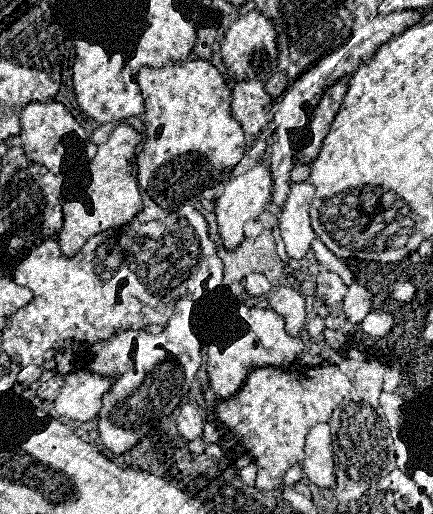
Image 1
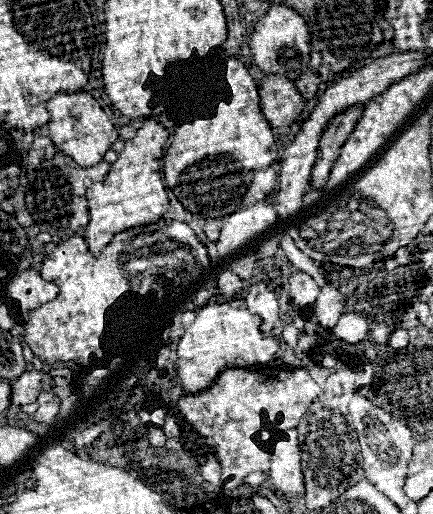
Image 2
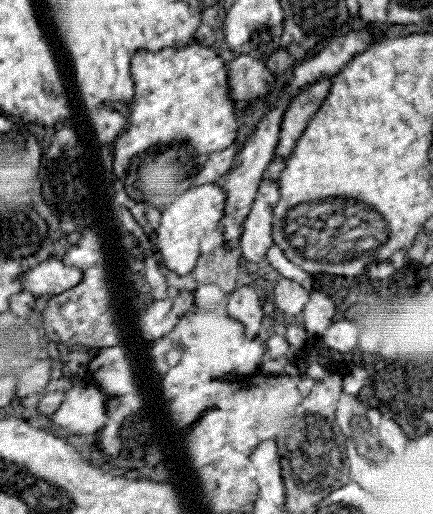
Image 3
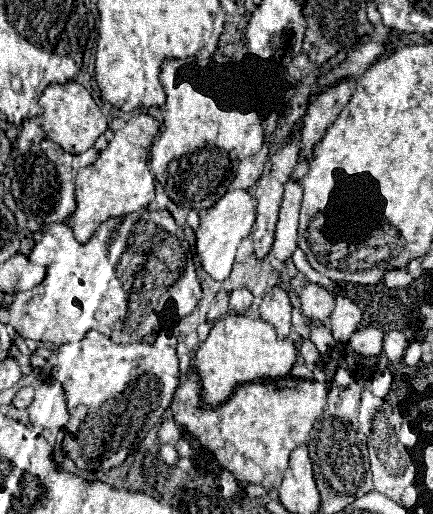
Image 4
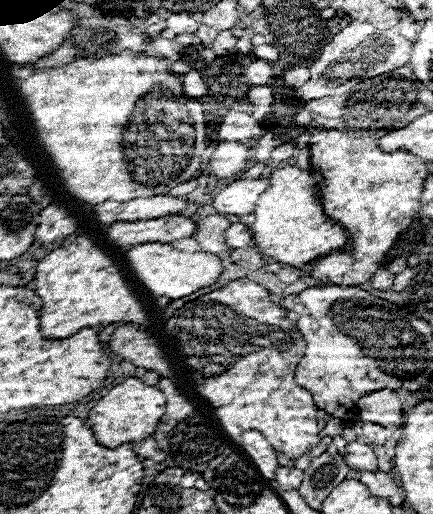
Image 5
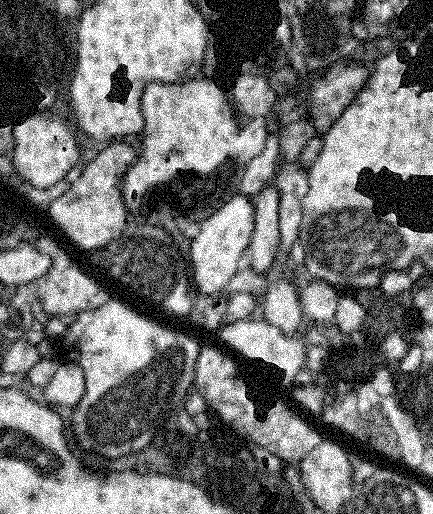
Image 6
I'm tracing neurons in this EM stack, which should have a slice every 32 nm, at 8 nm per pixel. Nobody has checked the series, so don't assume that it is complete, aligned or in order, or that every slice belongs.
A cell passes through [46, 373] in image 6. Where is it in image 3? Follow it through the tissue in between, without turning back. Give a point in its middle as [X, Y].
[52, 402]

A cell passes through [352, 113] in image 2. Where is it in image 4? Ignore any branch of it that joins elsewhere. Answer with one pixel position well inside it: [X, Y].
[326, 107]

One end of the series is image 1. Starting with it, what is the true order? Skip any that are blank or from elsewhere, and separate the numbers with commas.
1, 2, 3, 4, 5, 6

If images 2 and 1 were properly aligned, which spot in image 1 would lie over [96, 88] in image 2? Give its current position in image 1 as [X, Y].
[67, 97]

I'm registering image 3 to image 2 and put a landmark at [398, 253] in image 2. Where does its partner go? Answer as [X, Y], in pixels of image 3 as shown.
[394, 258]

